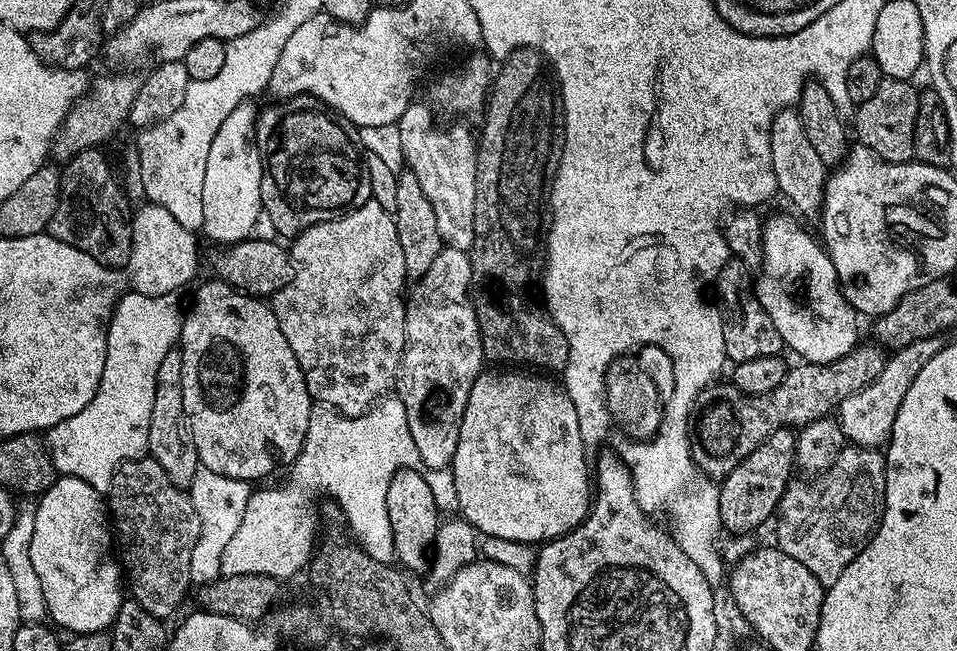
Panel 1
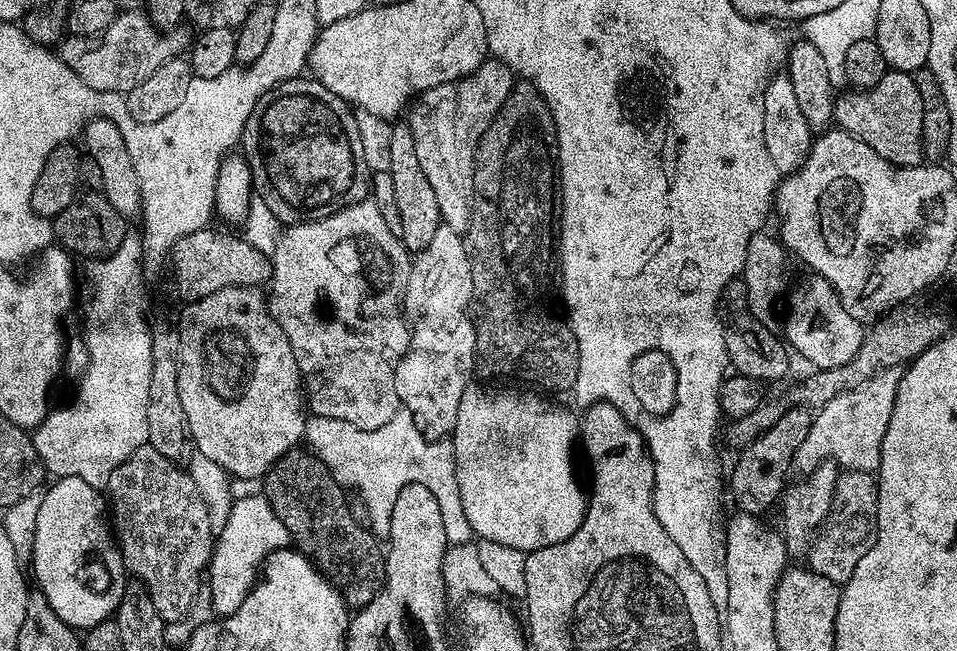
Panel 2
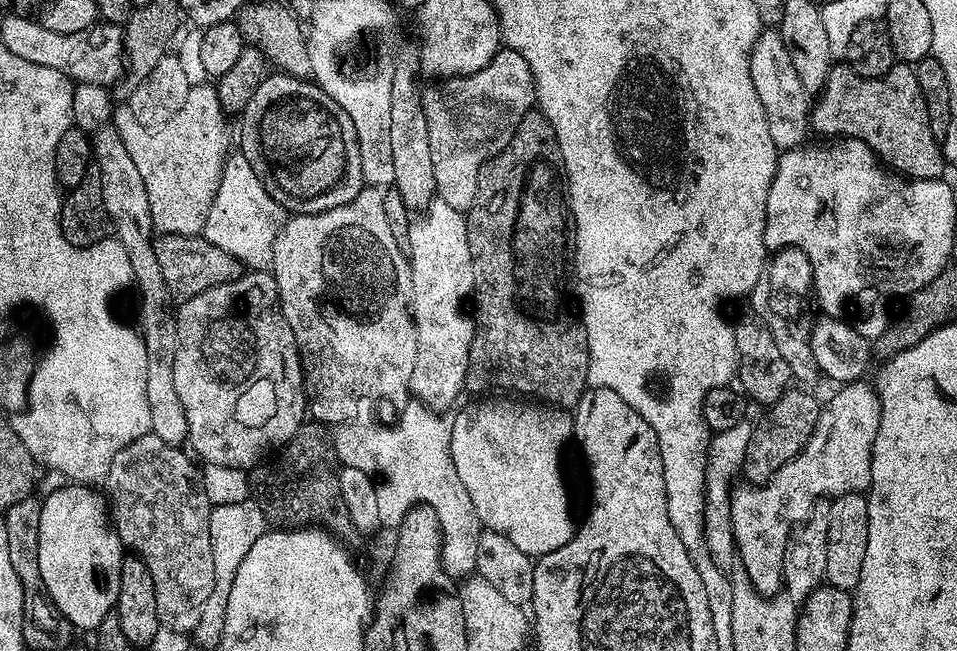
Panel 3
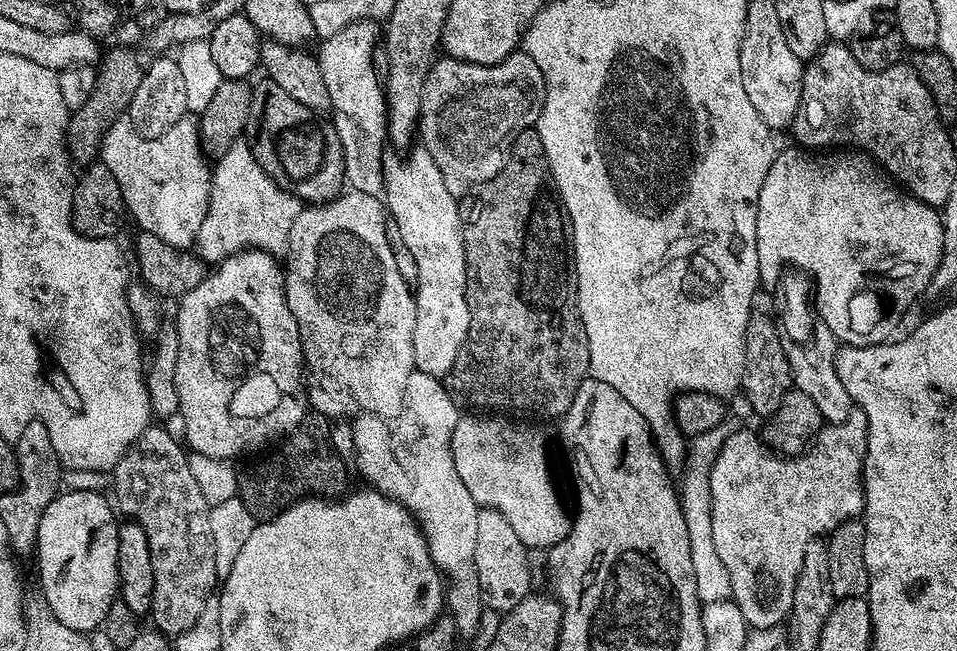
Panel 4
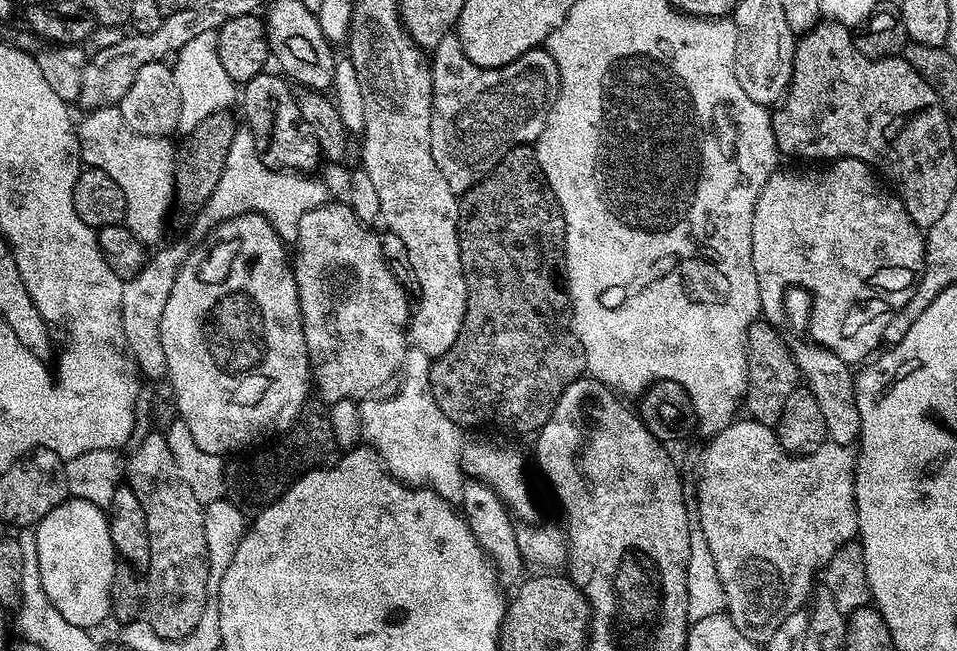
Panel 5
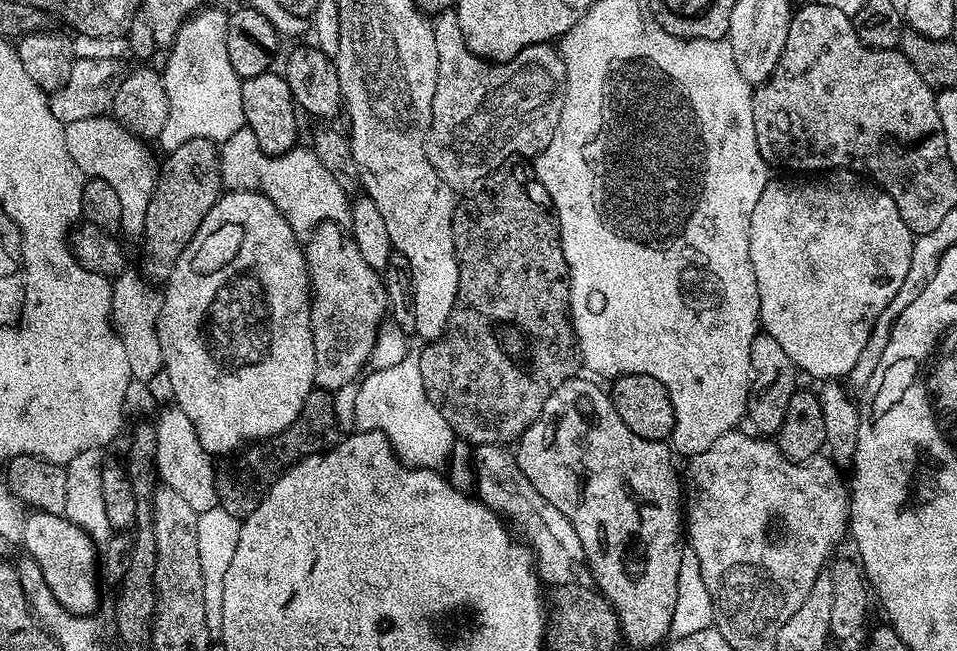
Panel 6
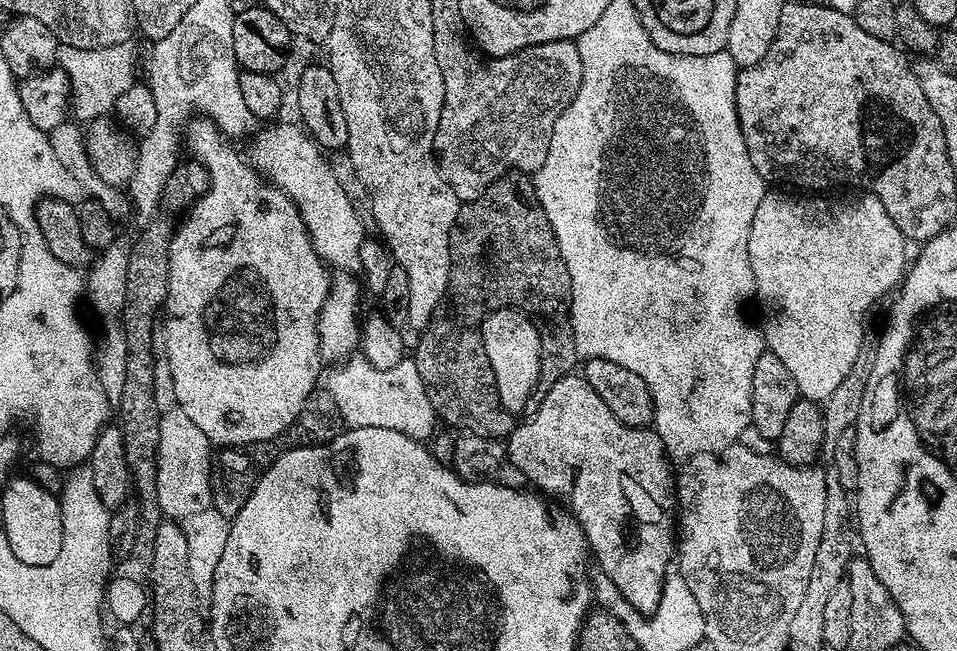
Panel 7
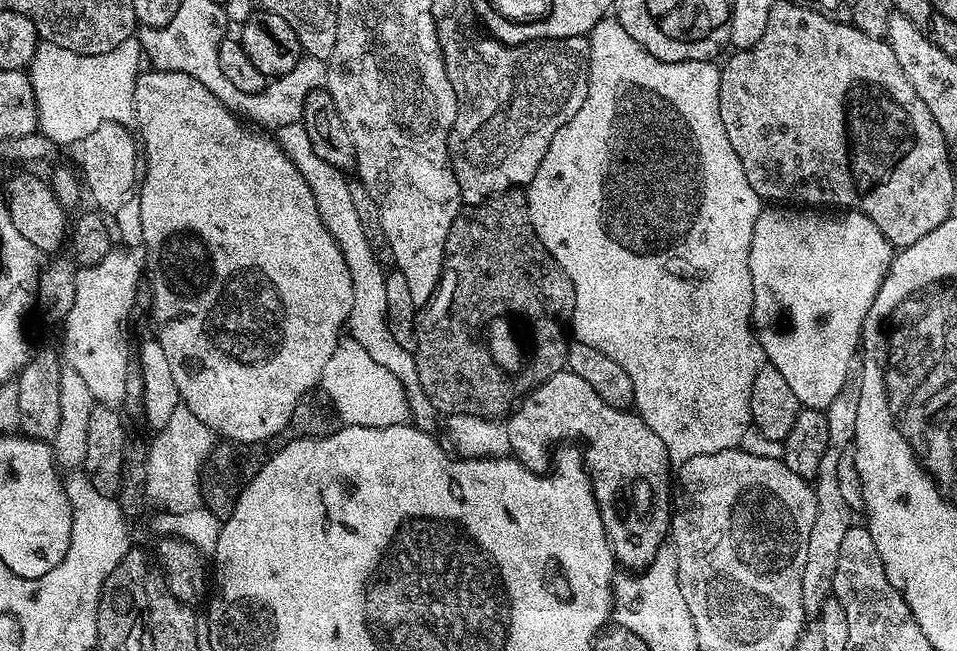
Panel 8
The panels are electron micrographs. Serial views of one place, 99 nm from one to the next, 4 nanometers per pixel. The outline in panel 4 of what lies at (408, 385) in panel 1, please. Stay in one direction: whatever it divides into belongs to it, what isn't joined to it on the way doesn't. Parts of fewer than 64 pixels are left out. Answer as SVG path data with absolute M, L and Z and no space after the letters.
M423 146L413 147L405 156L408 156L405 160L399 160L392 154L385 155L383 191L386 193L386 208L390 213L390 219L398 222L402 240L406 242L407 249L414 254L414 259L418 264L418 276L414 281L416 298L414 362L416 371L444 378L454 366L454 358L458 358L458 350L462 350L462 342L467 338L470 330L462 208L456 205L459 204L457 197L452 196L450 190L446 190L446 182L442 182L442 170L438 170L434 158L430 158L430 154Z

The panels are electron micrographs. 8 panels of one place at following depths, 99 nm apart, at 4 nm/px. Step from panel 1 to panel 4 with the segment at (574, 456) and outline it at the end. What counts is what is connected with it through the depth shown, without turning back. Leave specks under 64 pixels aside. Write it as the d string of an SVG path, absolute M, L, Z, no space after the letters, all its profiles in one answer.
M464 414L454 426L452 453L458 478L462 478L466 490L470 490L470 498L474 498L474 502L481 508L500 511L527 549L547 550L567 538L570 516L564 513L560 496L552 485L552 472L548 469L548 444L542 433L524 424L511 424L508 418L496 414Z

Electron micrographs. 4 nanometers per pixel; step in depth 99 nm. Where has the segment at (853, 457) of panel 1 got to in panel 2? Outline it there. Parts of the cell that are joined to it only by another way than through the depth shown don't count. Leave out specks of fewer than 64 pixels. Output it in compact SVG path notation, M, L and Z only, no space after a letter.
M841 471L836 477L836 489L828 517L820 525L812 548L806 557L807 567L830 578L830 582L843 585L854 574L858 558L870 550L876 540L878 526L878 486L877 477L870 472Z

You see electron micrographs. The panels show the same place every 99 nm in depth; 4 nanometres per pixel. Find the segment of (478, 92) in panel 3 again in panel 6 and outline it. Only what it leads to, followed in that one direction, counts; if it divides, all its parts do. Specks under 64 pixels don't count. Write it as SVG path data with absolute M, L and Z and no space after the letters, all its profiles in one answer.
M452 10L439 13L432 29L434 46L438 46L438 82L434 86L432 121L424 137L424 149L430 166L434 166L436 173L449 184L453 193L464 194L513 157L534 158L546 150L546 146L550 146L550 138L554 138L554 130L562 114L562 102L568 85L566 66L551 43L526 46L526 50L519 52L512 60L483 60L466 46L466 38L462 38L458 18Z

